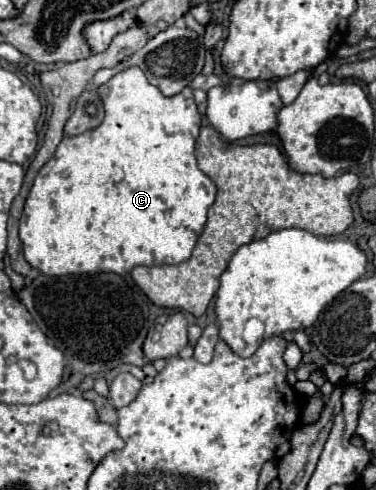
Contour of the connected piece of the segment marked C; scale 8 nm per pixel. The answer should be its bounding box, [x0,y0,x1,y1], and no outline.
[19,66,215,276]

